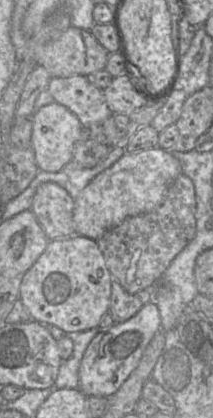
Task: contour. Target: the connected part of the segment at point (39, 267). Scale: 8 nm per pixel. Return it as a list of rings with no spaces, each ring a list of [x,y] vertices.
[[[81,235],[49,240],[46,249],[24,275],[19,300],[27,309],[30,319],[43,325],[53,325],[67,333],[78,333],[99,327],[102,317],[109,312],[112,276],[97,240]]]

